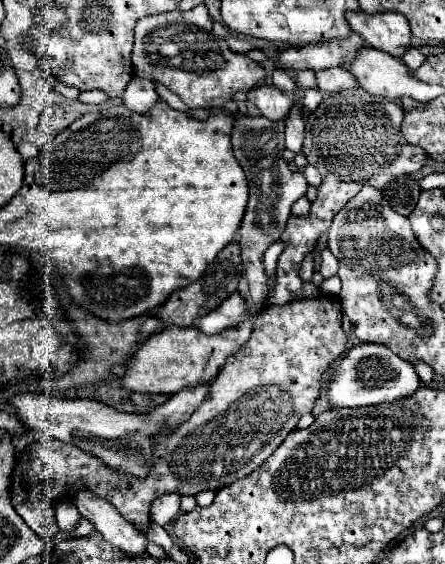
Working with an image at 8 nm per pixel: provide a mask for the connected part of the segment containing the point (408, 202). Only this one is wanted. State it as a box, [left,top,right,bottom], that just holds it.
[385,175,421,215]

